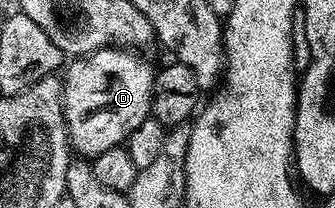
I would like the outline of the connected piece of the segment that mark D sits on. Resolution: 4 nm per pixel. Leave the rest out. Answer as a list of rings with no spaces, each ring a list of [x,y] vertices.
[[[101,48],[91,56],[80,56],[71,59],[65,65],[62,82],[62,109],[66,134],[70,139],[70,147],[79,157],[93,158],[104,154],[104,150],[112,150],[125,145],[126,139],[150,116],[150,99],[154,89],[153,67],[149,68],[141,60],[139,53],[124,48]]]

